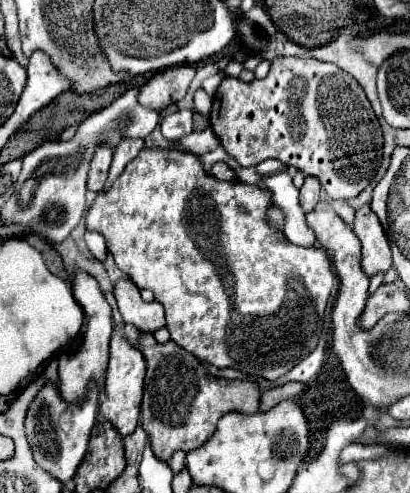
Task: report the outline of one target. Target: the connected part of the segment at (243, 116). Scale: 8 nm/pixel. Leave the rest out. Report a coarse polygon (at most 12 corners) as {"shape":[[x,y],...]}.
{"shape":[[277,56],[225,76],[211,128],[245,168],[275,158],[331,198],[371,180],[335,170],[319,86],[343,70]]}

